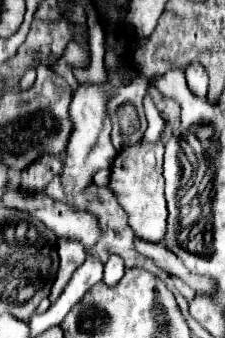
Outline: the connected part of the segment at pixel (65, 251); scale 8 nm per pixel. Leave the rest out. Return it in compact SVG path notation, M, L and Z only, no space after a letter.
M58 237L56 241L58 245L58 257L60 257L60 267L58 267L58 275L56 275L56 281L52 285L52 291L50 291L50 301L54 303L60 293L64 291L66 283L70 281L72 273L84 263L86 259L86 251L84 251L84 245L80 241L74 241L74 239L66 239L66 237Z

